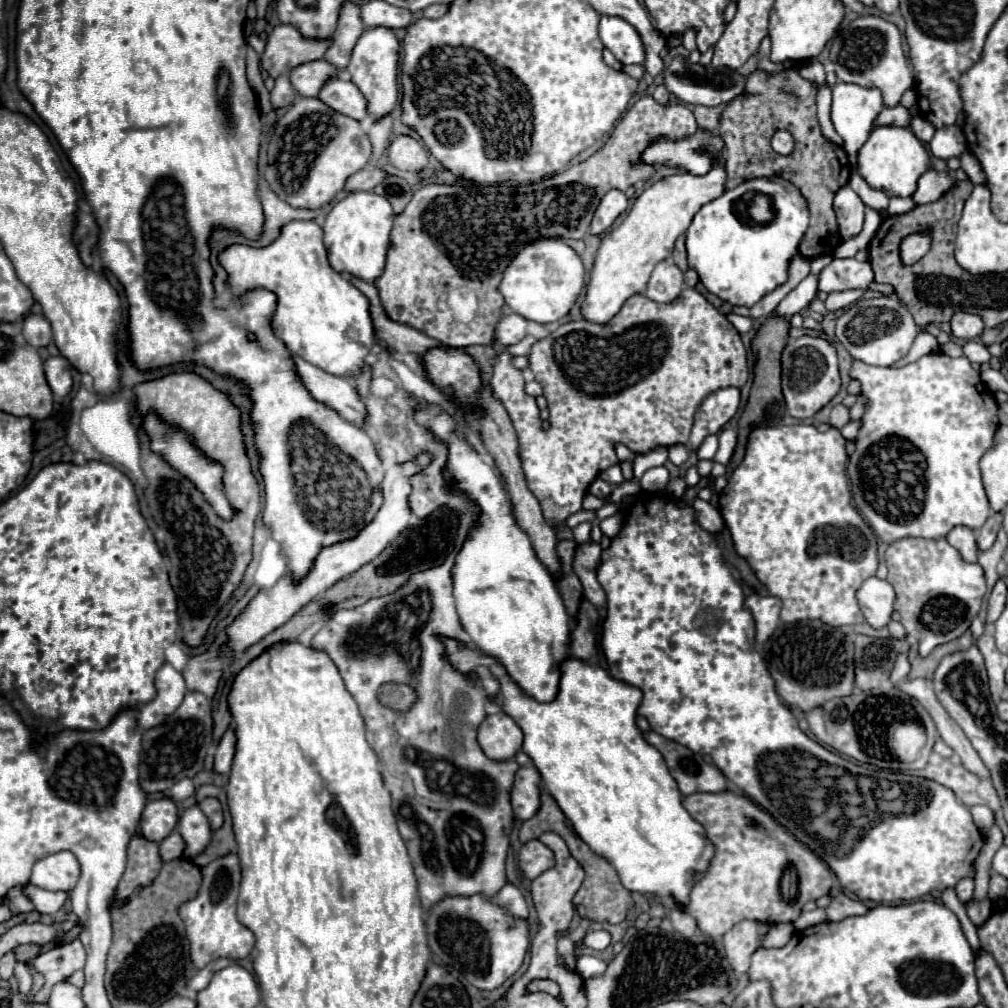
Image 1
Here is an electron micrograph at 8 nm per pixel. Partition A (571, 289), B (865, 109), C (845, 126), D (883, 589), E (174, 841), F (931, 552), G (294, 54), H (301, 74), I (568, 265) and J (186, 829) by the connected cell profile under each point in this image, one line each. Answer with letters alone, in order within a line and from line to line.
A I
B C
D
E
F
G
H
J

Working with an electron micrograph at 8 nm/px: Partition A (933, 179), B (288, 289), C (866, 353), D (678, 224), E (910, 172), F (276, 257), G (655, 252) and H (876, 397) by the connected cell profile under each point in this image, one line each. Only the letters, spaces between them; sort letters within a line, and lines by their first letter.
A
B F
C
D G
E
H

